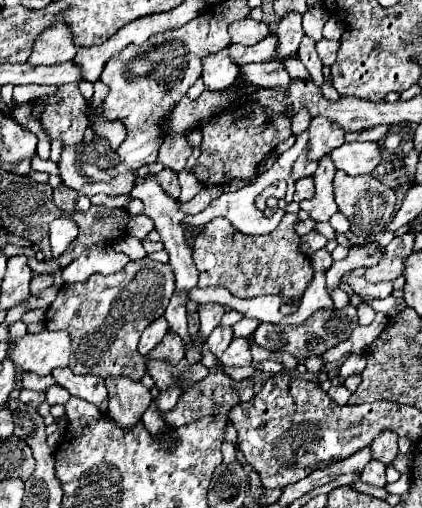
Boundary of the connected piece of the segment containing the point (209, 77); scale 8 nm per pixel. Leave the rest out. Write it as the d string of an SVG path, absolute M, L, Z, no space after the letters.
M227 52L209 54L203 60L203 82L207 90L223 90L231 86L239 76L239 66L227 56Z

